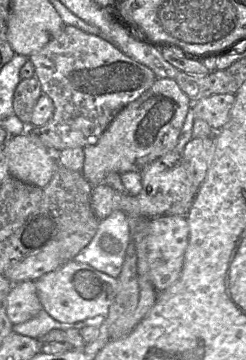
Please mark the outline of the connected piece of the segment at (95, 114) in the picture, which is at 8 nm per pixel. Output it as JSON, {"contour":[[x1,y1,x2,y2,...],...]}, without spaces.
{"contour":[[64,25,59,35,29,56,29,60,35,67,35,77,41,85,42,93,53,101,54,113,45,125,39,128,28,126,27,131,54,153,66,148,85,148,92,144,117,114,150,89,157,79,150,68,127,56,112,43,71,25]]}

